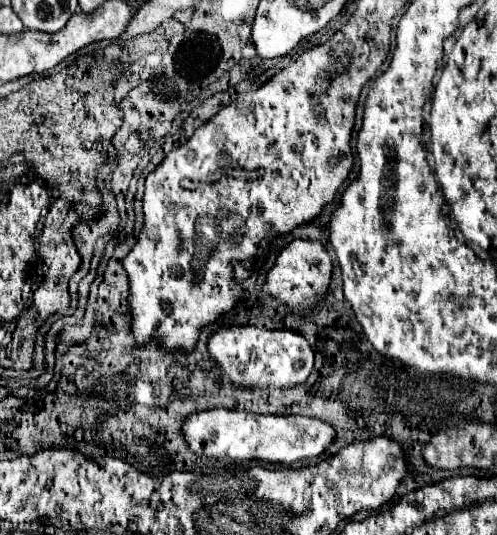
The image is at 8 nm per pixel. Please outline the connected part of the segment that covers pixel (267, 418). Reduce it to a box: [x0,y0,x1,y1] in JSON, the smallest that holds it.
[183,409,337,465]

